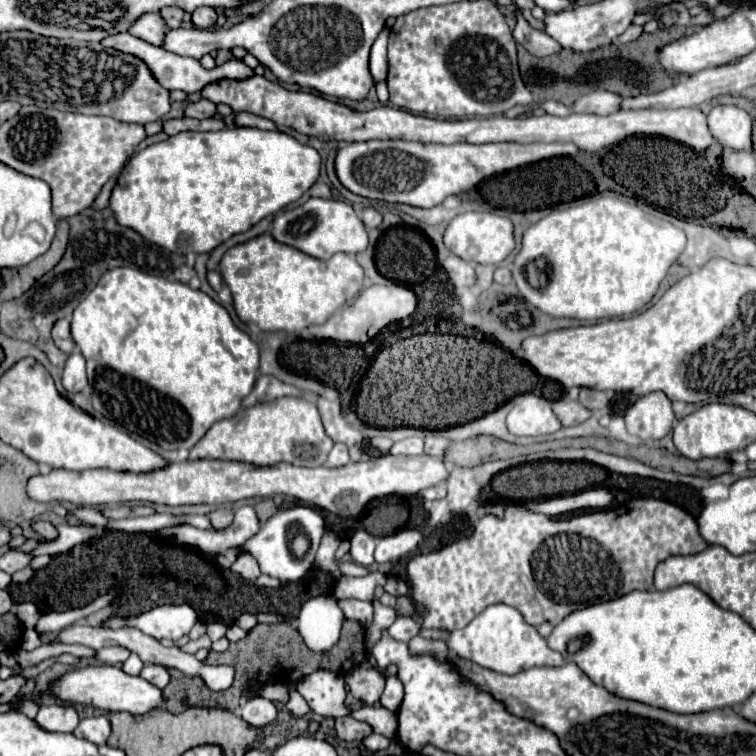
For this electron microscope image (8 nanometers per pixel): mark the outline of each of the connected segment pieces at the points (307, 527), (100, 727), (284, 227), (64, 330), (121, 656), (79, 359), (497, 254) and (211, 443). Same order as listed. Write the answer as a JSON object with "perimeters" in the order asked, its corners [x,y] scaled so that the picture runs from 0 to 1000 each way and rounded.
{"perimeters":[[[[389,669],[381,675],[368,675],[344,698],[344,704],[320,722],[320,728],[331,730],[341,741],[347,759],[362,762],[370,770],[392,770],[410,754],[426,706],[429,706],[429,688],[423,677],[407,669]]],[[[122,947],[122,950],[106,952],[103,963],[98,966],[98,974],[111,976],[111,979],[124,981],[124,984],[140,984],[146,968],[148,968],[146,952],[140,947]]],[[[410,262],[394,275],[365,283],[360,291],[357,310],[365,320],[386,325],[421,344],[434,344],[444,333],[474,336],[481,333],[481,328],[487,325],[487,307],[481,302],[481,294],[466,278],[466,272],[447,265],[426,265],[426,262]]],[[[82,421],[82,423],[77,423],[74,429],[71,429],[71,437],[69,437],[69,450],[71,450],[71,455],[82,463],[82,466],[87,466],[87,468],[93,468],[95,463],[98,463],[98,450],[95,450],[95,444],[93,444],[93,426],[87,423],[87,421]]],[[[146,854],[146,857],[132,857],[127,860],[124,870],[130,870],[138,878],[161,878],[167,870],[172,868],[172,862],[167,857],[159,854]]],[[[98,463],[93,468],[93,474],[87,476],[85,495],[82,495],[82,511],[90,519],[106,519],[114,508],[116,508],[116,503],[114,503],[114,476],[111,476],[108,466]]],[[[616,280],[606,283],[590,302],[587,323],[611,344],[630,344],[632,349],[661,349],[680,331],[680,296],[651,280]]],[[[368,526],[360,532],[320,540],[310,553],[286,558],[272,577],[251,595],[249,608],[312,608],[336,616],[360,616],[381,611],[392,616],[423,616],[442,585],[431,577],[415,532],[402,526]]]]}

